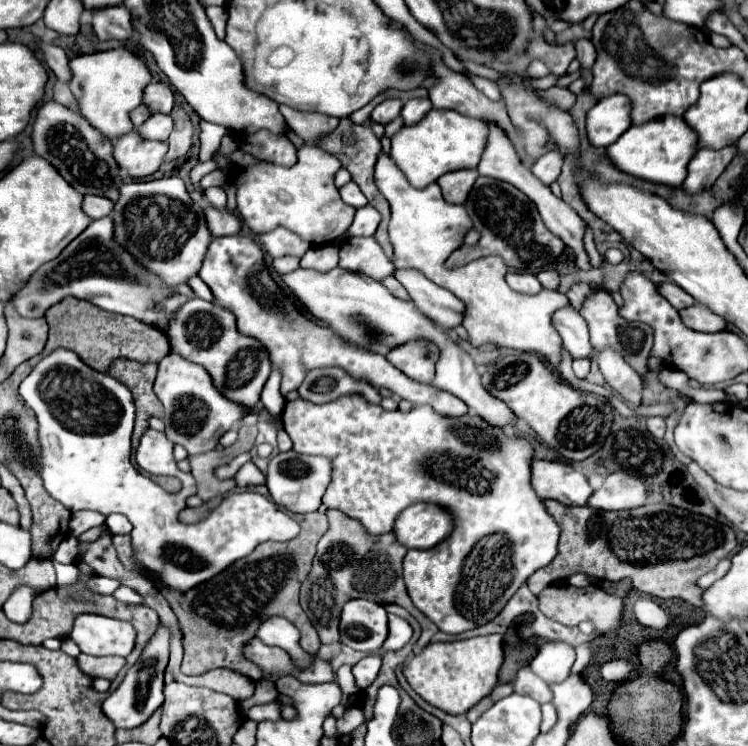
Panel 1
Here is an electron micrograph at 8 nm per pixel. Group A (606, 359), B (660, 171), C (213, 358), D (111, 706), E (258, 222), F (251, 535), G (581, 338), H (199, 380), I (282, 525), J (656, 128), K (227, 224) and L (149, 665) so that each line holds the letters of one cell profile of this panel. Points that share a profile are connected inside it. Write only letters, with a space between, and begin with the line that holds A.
A
B J
C
D L
E
F I
G
H
K

